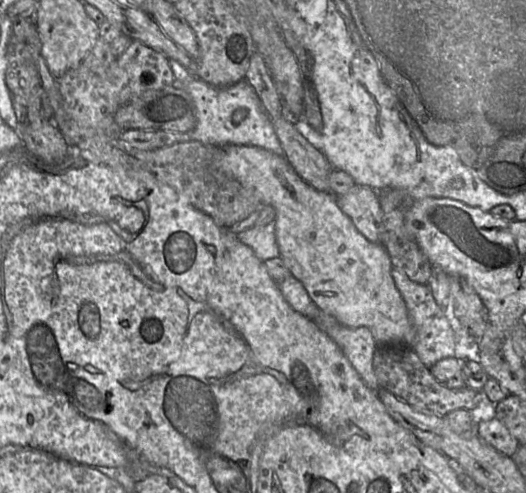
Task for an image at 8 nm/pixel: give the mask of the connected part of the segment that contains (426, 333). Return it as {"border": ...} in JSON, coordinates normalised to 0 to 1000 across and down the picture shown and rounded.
{"border":[[[755,544],[745,546],[745,562],[772,615],[785,665],[785,690],[778,704],[808,742],[817,748],[827,736],[850,724],[909,734],[909,690],[894,680],[854,625],[844,627],[831,617],[814,576],[795,576],[779,568]]]}

